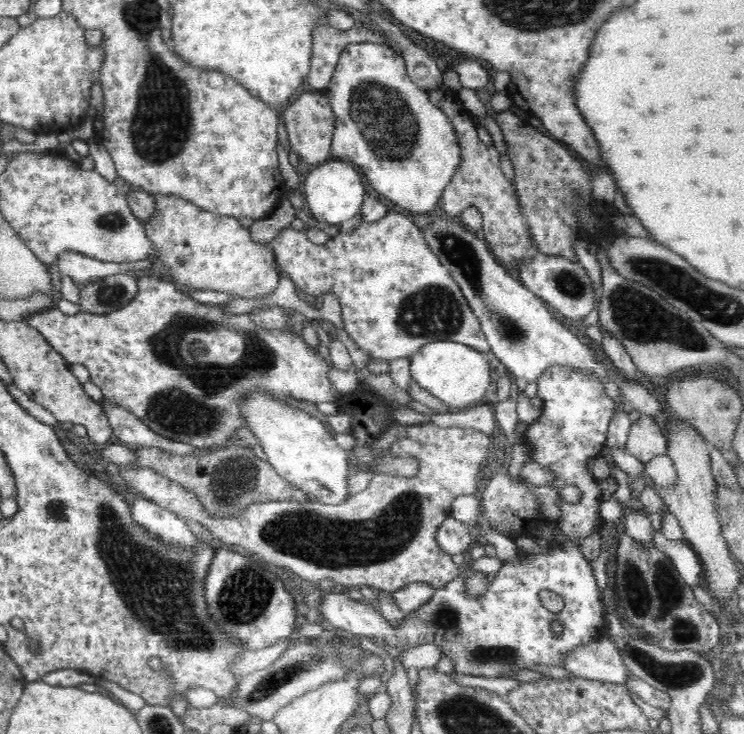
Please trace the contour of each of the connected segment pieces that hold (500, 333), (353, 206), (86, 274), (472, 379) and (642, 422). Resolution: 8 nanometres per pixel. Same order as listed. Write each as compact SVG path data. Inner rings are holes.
M438 218L434 224L430 222L430 228L424 230L422 236L425 237L425 243L431 253L438 257L458 283L472 313L480 321L490 350L504 364L509 375L530 383L540 378L542 372L552 364L583 369L583 372L591 373L591 376L598 376L599 380L603 381L607 395L618 407L624 407L620 385L610 379L604 363L594 357L588 345L582 342L571 328L562 325L562 322L554 317L540 297L524 287L522 281L513 278L507 267L499 261L496 262L496 257L488 252L486 242L478 240L472 232L458 226L452 218Z
M340 159L313 166L313 169L306 174L302 188L312 217L318 222L326 222L326 224L338 225L352 219L360 213L366 196L362 174L353 165Z
M75 251L60 254L56 264L62 275L69 276L80 287L106 276L130 273L136 266L134 263L105 263Z
M437 340L425 344L410 357L409 373L413 382L426 388L453 410L480 404L490 386L490 364L486 354L466 344Z
M642 414L632 423L625 450L643 463L667 454L667 438L656 417Z

